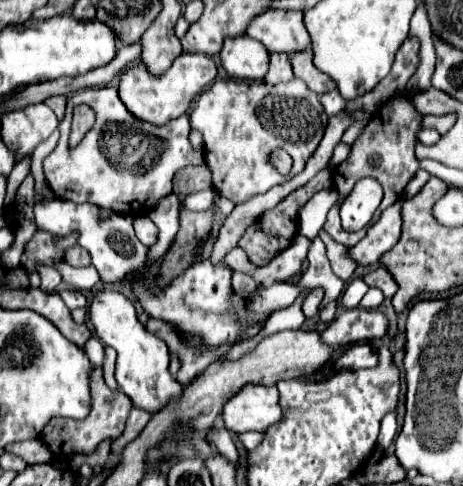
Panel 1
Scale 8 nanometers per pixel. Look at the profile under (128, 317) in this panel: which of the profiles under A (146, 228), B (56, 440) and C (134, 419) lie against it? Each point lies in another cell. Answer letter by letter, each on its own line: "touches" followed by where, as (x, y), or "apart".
A: apart
B: touches (127, 396)
C: touches (144, 409)

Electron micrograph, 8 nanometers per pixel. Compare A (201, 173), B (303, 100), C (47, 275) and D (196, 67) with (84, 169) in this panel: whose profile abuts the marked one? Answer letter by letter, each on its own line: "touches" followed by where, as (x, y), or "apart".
A: touches (174, 176)
B: touches (189, 121)
C: apart
D: touches (142, 120)

